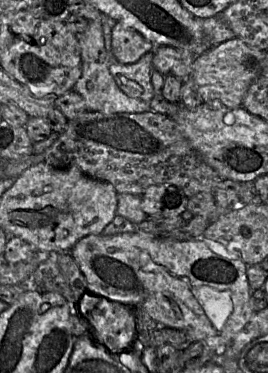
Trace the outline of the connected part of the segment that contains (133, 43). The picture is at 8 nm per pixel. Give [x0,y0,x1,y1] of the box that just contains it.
[111,23,155,64]

